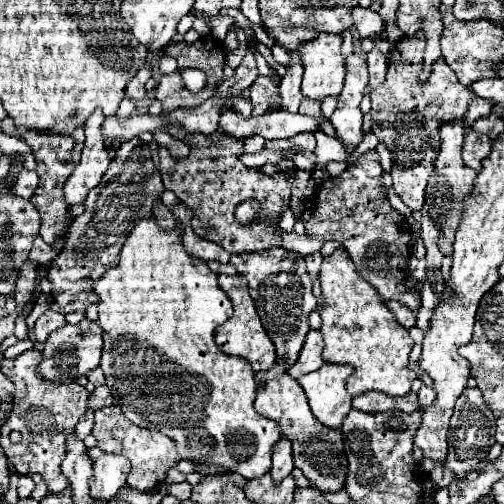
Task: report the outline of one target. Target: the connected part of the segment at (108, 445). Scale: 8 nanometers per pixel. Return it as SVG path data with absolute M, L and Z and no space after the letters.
M118 406L100 408L100 410L96 410L94 416L96 416L96 424L94 424L92 434L98 440L98 448L108 454L122 454L132 462L132 470L128 476L128 484L132 488L136 488L136 490L156 488L158 484L162 484L166 480L166 472L180 462L176 444L172 442L172 438L132 424Z

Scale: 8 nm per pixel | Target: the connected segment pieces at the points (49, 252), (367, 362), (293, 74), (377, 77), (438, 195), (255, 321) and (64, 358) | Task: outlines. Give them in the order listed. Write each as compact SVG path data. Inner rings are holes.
M38 234L33 242L29 258L36 261L40 265L44 265L47 262L52 261L55 258L58 250L61 251L62 249L62 243L57 244L56 248L52 248L47 245Z
M344 246L324 258L320 268L320 286L326 298L326 308L320 314L324 322L320 328L324 336L322 358L324 362L354 366L356 372L346 382L348 392L352 396L370 390L380 390L392 396L408 394L412 382L418 378L416 372L408 368L408 354L414 342L408 336L408 330L396 322L380 294L360 278Z
M298 50L288 52L290 54L290 64L286 66L286 74L280 80L280 96L282 96L282 110L288 112L298 112L298 106L302 102L302 92L300 92L300 82L302 82L302 62Z
M380 50L368 52L368 72L370 72L370 86L380 86L386 76L386 58Z
M456 118L452 122L442 122L440 126L440 154L434 162L434 172L426 186L426 212L436 220L440 228L438 248L444 256L452 256L452 244L454 244L454 232L460 224L464 200L472 192L476 172L468 166L464 166L462 160L462 140L464 140L464 118Z
M220 274L218 276L218 284L228 294L228 298L232 300L234 314L232 314L232 318L228 322L224 322L222 326L216 328L214 342L218 344L218 348L224 354L246 358L254 372L268 370L274 364L274 360L276 360L276 352L274 352L274 344L270 342L270 338L268 338L268 334L266 334L266 330L264 330L264 326L260 322L260 316L258 316L258 312L254 308L254 302L252 302L252 298L248 294L248 280L242 274L236 274L236 276Z
M84 318L80 324L72 326L66 324L64 328L52 332L46 340L46 348L44 348L44 360L38 368L38 374L46 380L52 382L74 382L76 376L86 374L88 370L96 368L100 364L100 356L102 356L102 330L98 326L98 322L92 322L88 318Z

